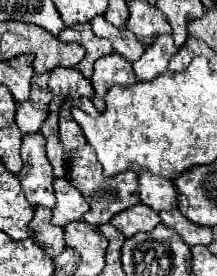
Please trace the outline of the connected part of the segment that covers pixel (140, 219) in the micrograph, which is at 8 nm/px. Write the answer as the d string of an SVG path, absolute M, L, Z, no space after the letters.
M143 204L131 206L119 214L115 214L115 218L111 218L111 224L121 230L127 238L131 238L137 232L149 232L153 230L157 224L161 222L159 214Z

